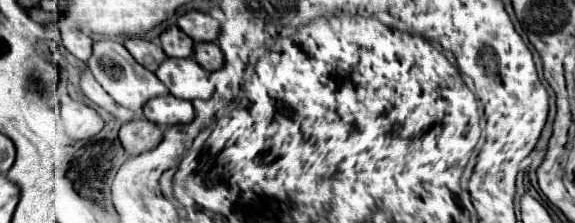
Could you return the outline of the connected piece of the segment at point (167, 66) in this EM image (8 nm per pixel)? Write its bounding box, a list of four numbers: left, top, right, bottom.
[154,58,214,100]

